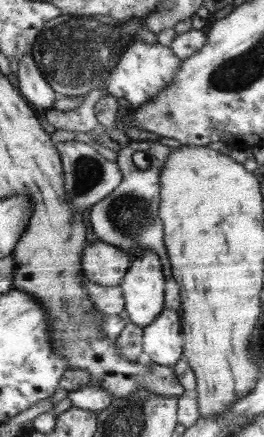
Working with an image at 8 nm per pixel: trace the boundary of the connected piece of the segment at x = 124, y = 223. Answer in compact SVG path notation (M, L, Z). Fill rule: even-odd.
M130 139L126 146L120 146L120 149L117 151L116 161L120 166L123 180L108 197L104 197L103 200L90 206L87 212L88 226L92 229L91 233L96 235L95 239L119 247L131 257L140 255L143 250L155 251L159 255L167 275L170 274L171 263L165 249L163 220L159 218L159 203L162 201L162 180L160 179L160 174L163 171L164 162L167 161L168 156L171 154L171 150L170 146L163 145L159 141L149 142L148 140L135 141ZM136 151L144 151L146 153L150 161L150 165L146 170L138 168L132 162L132 155Z

